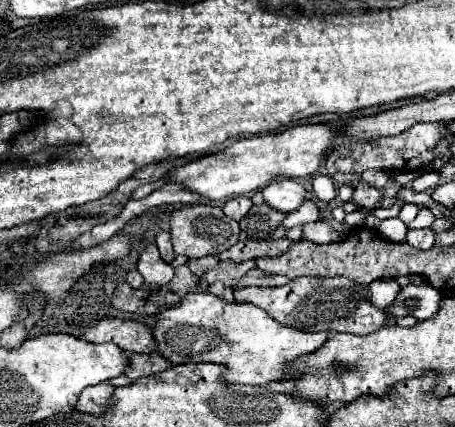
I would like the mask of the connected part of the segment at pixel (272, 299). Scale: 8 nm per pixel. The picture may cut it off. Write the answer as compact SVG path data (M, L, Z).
M296 278L280 288L240 288L234 290L236 302L256 304L268 312L276 322L288 324L302 332L346 332L370 334L388 320L384 310L374 308L366 300L366 288L348 278Z

